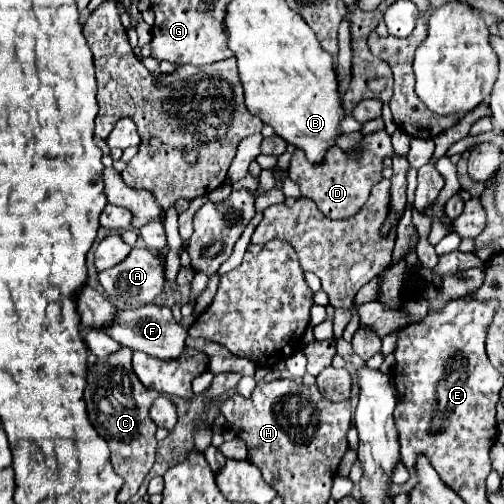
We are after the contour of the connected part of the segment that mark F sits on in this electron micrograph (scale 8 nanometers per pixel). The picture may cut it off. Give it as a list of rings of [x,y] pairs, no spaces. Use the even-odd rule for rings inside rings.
[[[146,304],[146,306],[138,308],[138,310],[122,310],[122,312],[118,312],[114,326],[108,330],[108,336],[112,336],[116,342],[120,342],[126,348],[140,350],[140,352],[156,356],[160,360],[176,360],[186,350],[184,340],[188,336],[188,330],[184,330],[172,318],[170,308],[156,306],[156,304]]]

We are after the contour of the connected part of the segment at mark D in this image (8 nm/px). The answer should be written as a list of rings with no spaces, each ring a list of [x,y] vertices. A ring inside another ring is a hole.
[[[378,130],[374,134],[368,134],[362,138],[362,142],[352,150],[344,152],[338,146],[330,146],[322,162],[308,162],[304,158],[304,152],[296,148],[290,160],[290,180],[300,186],[300,192],[304,198],[310,198],[316,202],[316,206],[332,218],[344,218],[356,214],[364,202],[368,200],[368,194],[372,186],[382,178],[382,158],[394,156],[390,136],[384,130]]]

